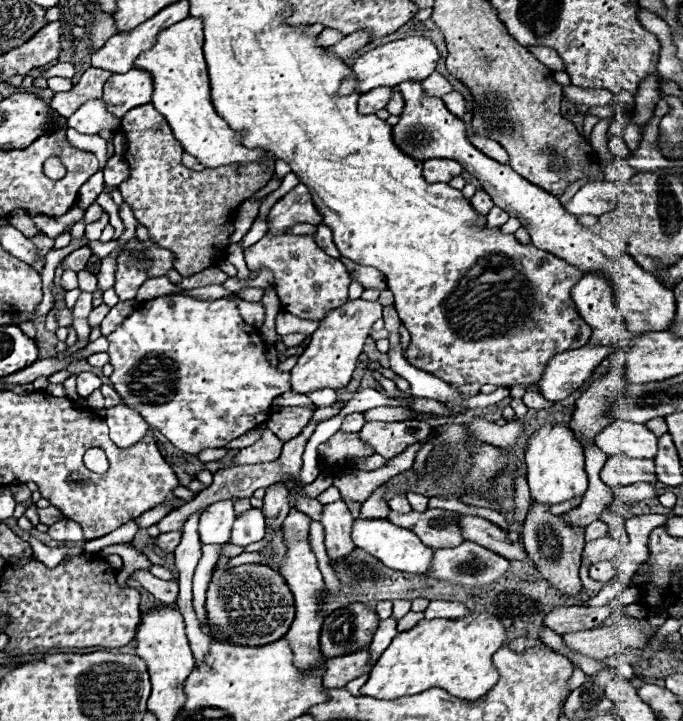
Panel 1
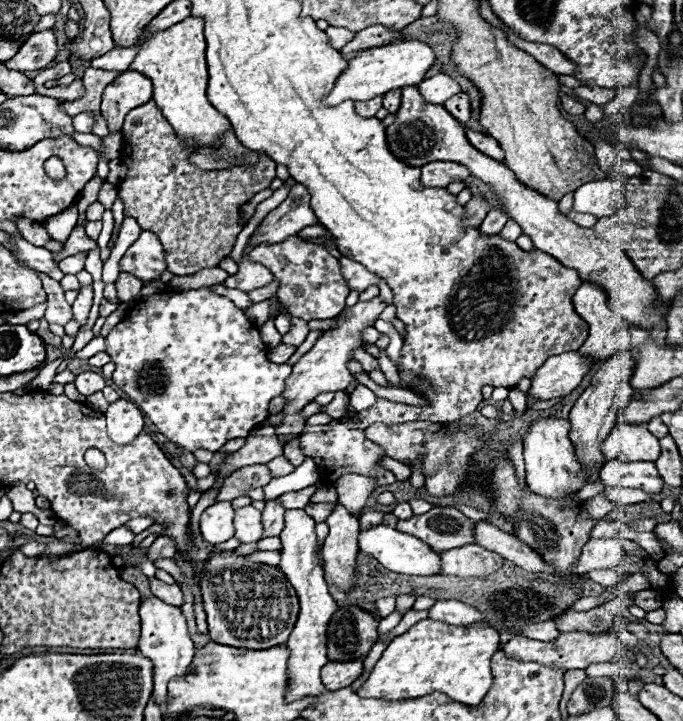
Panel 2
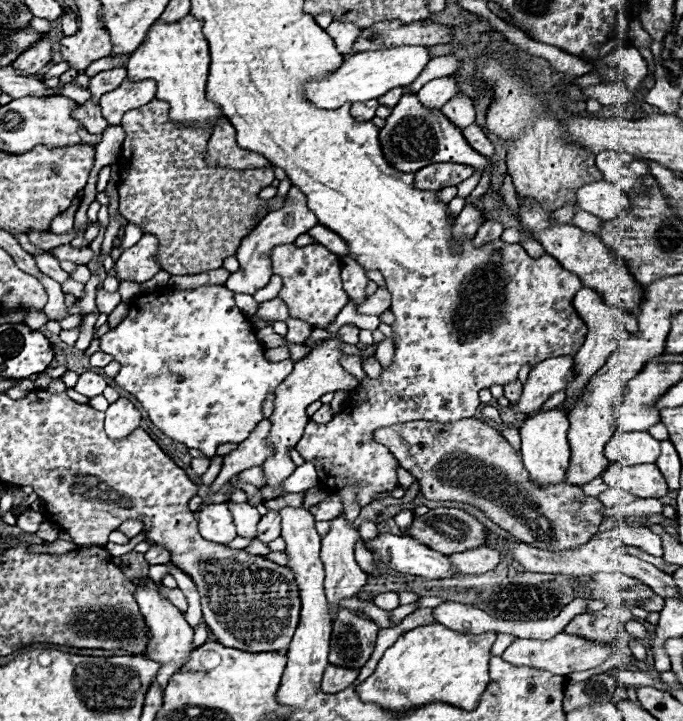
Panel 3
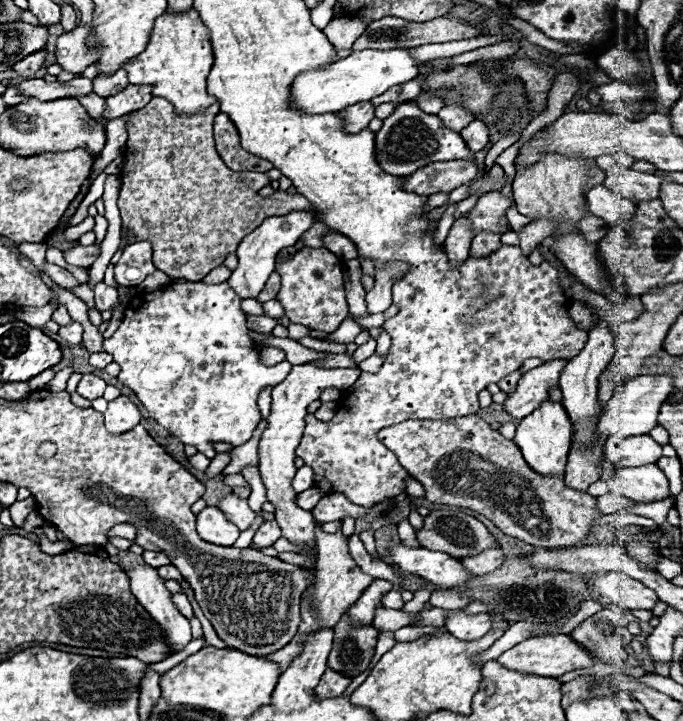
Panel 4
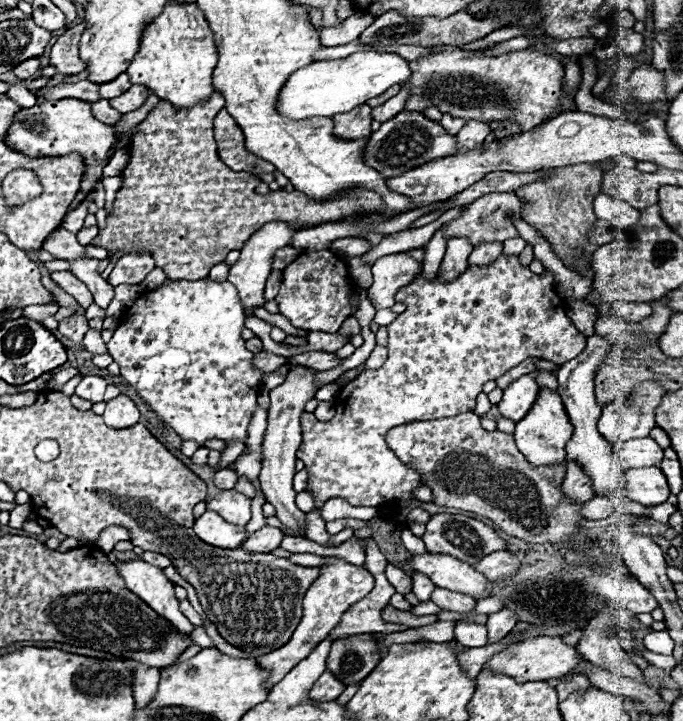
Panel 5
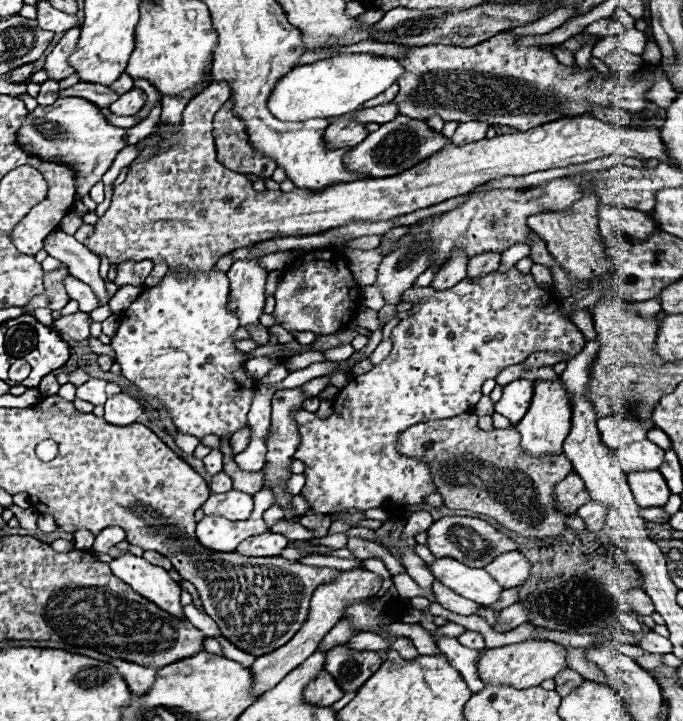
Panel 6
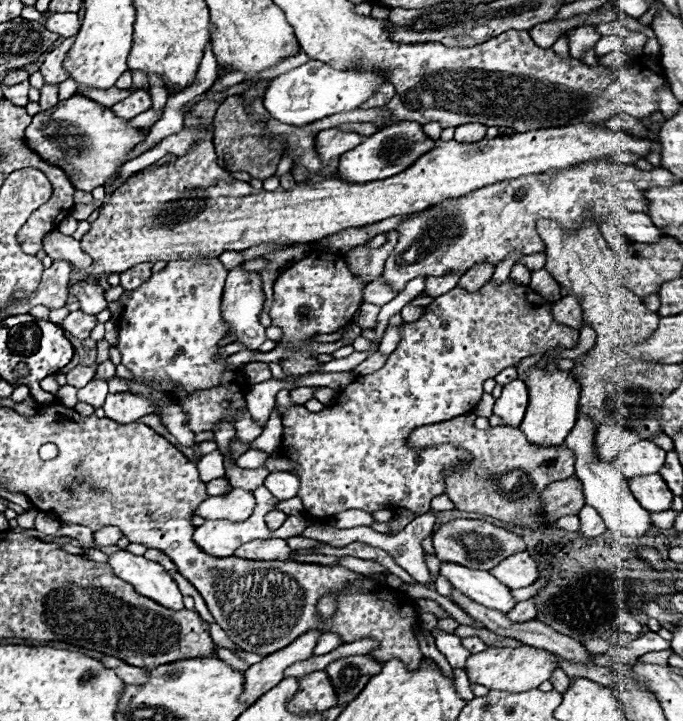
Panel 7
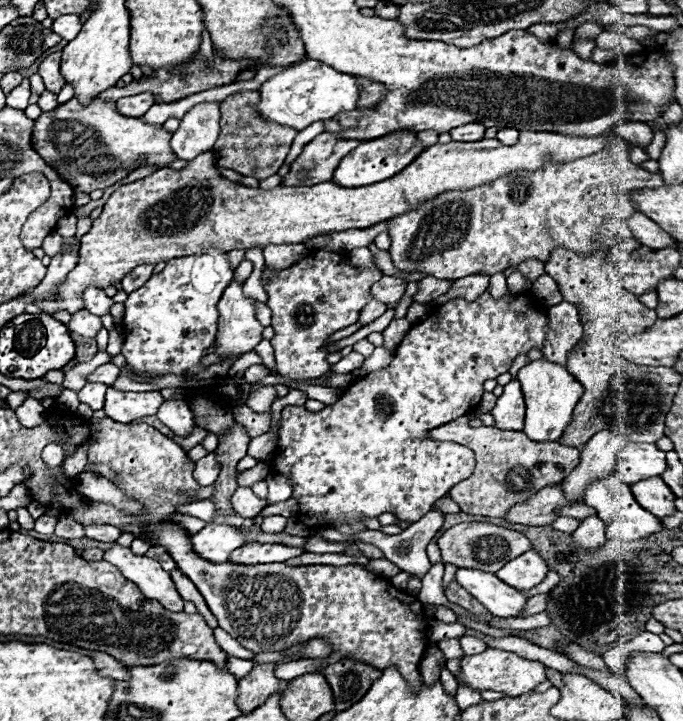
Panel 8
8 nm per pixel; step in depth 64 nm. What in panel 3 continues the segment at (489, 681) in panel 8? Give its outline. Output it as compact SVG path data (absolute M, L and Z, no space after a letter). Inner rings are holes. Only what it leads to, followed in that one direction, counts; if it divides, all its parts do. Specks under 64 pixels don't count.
M558 634L550 640L526 640L526 638L516 638L502 654L502 658L514 666L532 666L532 668L540 668L540 670L548 670L554 674L570 674L570 672L580 672L580 670L592 670L598 668L600 662L608 660L608 656L614 652L612 646L606 644L598 644L592 640L586 640L582 636L574 636L574 634Z

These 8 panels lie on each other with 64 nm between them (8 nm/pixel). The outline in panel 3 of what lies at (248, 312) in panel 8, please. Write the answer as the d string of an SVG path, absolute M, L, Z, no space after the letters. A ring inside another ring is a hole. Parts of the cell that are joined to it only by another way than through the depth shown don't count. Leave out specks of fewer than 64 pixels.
M292 186L292 190L286 196L286 204L274 212L268 212L260 224L242 240L236 258L240 262L240 270L230 274L230 278L226 280L226 288L230 288L232 292L242 292L242 294L254 294L258 288L262 288L262 284L268 284L270 276L272 276L272 268L270 268L270 260L268 260L268 252L274 246L282 246L282 244L292 244L300 234L308 232L312 226L318 224L314 212L308 210L306 206L306 194L302 194L300 188Z

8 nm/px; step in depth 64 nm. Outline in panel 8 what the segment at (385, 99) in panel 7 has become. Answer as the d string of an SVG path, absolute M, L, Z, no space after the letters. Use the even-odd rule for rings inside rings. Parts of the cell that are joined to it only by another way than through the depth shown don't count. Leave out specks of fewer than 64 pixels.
M360 78L360 88L362 88L362 96L358 100L358 106L360 108L372 108L382 98L386 98L386 94L388 94L388 88L386 86L376 84L376 82L370 82L366 78Z

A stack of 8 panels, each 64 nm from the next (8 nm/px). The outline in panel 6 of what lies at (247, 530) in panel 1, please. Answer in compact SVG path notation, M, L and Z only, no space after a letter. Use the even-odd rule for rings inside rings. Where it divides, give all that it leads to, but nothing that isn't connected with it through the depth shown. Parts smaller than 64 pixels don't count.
M228 490L224 494L210 494L202 510L208 516L224 516L232 522L248 520L252 512L252 496L238 490Z

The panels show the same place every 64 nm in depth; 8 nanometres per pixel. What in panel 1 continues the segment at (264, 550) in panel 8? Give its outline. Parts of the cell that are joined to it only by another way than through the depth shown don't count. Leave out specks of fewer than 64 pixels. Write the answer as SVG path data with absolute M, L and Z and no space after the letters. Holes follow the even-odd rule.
M274 484L270 488L266 488L266 496L264 496L264 506L262 512L268 520L268 524L272 528L278 528L284 518L290 512L290 504L288 504L288 488L282 484Z

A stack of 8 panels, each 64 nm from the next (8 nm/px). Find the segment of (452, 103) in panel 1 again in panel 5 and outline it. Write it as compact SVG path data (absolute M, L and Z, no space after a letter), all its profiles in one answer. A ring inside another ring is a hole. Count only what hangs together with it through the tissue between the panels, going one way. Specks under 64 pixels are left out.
M442 114L442 120L440 120L440 124L446 128L446 132L450 132L450 134L456 134L464 124L466 124L466 120L462 120L462 118L456 118L456 116L452 116L452 114Z

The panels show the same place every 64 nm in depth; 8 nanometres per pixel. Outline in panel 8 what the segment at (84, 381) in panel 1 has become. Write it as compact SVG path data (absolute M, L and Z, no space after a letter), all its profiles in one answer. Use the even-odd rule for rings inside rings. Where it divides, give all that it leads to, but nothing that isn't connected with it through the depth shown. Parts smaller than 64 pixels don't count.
M88 382L80 392L78 392L78 398L80 402L88 404L92 410L100 410L102 404L104 404L104 394L106 394L106 384L100 384L100 382Z

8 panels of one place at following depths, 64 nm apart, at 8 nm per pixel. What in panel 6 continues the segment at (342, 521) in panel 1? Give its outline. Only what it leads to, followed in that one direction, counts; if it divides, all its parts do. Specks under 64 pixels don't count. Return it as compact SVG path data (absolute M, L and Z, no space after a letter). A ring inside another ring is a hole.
M308 512L300 518L300 524L306 526L314 534L314 538L324 538L328 534L330 522L332 522L330 516L322 516L318 512ZM354 568L354 570L342 570L332 582L326 582L322 586L318 586L312 592L310 598L310 610L308 610L308 618L304 622L304 626L294 634L294 638L284 644L282 648L266 654L266 656L258 656L256 662L252 664L252 674L254 674L254 694L262 694L270 688L274 688L274 684L278 684L278 680L282 680L282 676L286 676L290 670L294 670L296 666L302 664L302 660L306 660L308 656L312 656L318 648L318 644L322 642L322 638L328 634L328 630L342 618L342 612L346 610L348 604L358 602L362 598L370 598L378 592L380 588L380 578L364 568Z

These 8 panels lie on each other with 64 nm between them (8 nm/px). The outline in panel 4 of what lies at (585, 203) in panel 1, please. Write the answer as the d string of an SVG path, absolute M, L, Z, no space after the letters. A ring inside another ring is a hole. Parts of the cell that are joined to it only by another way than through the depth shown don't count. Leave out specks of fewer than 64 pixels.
M598 184L586 192L586 204L590 214L606 220L610 226L630 220L636 212L636 206L630 200L622 198L620 194L614 194L604 184Z

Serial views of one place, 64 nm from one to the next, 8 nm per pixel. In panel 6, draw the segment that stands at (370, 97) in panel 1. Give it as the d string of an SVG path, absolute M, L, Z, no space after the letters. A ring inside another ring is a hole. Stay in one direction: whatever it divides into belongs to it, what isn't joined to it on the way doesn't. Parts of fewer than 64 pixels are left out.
M338 118L334 124L326 128L324 136L326 136L328 148L352 148L368 136L368 130L364 122Z

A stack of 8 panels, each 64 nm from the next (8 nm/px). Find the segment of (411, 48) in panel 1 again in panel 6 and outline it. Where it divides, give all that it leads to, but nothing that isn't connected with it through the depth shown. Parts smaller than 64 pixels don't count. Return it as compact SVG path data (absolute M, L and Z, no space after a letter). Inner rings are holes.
M346 54L314 64L296 66L284 76L270 96L270 112L284 122L302 122L310 118L342 116L358 110L366 100L382 94L406 70L396 58L376 54Z

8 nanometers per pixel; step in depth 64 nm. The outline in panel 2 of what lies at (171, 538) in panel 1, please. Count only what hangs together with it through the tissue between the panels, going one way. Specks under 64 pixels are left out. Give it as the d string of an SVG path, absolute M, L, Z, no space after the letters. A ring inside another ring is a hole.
M158 536L154 544L148 548L148 558L158 560L158 558L174 558L176 556L176 544L168 536Z

